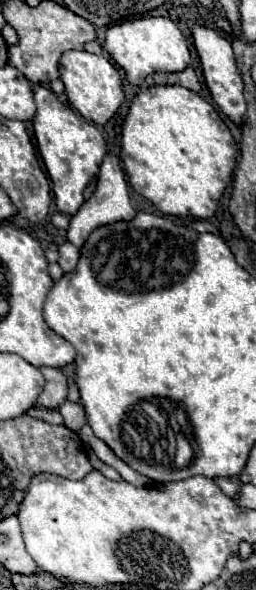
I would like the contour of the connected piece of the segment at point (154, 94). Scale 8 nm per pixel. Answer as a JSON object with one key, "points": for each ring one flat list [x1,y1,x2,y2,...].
{"points":[[155,85,141,89,129,107,121,135,121,159,133,189,149,199,163,215,209,219,237,165,237,143,209,101,179,85]]}

